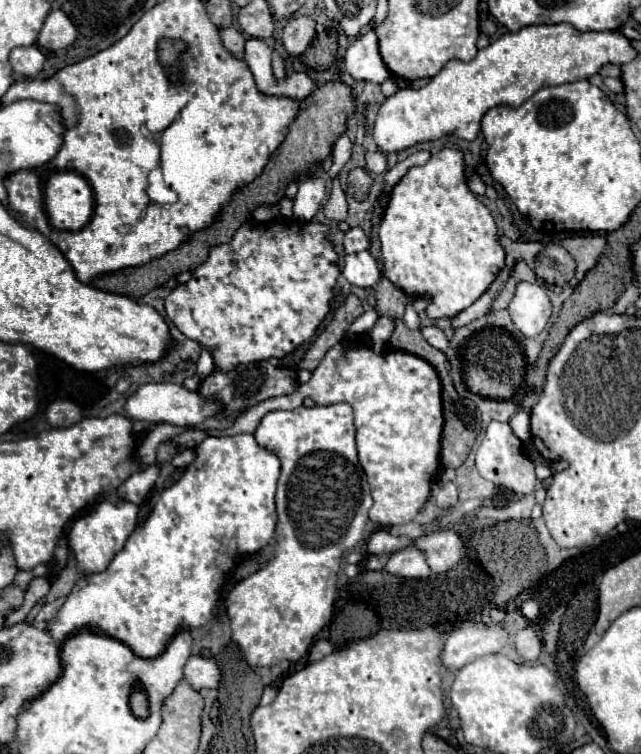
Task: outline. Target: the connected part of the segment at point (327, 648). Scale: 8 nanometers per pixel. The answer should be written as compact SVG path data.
M317 640L309 652L309 660L311 662L317 662L317 660L323 660L325 656L329 656L333 652L333 646L327 642L327 640Z

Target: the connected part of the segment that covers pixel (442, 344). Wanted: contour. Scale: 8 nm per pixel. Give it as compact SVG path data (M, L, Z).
M425 326L425 328L421 328L421 334L425 336L425 340L431 344L431 346L435 346L435 348L439 348L439 350L447 350L447 336L445 336L445 332L439 328L439 326Z

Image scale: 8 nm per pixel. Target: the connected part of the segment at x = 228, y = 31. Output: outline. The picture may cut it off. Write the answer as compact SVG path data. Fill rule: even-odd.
M229 26L229 28L225 28L225 30L221 32L221 38L223 38L225 48L227 48L229 52L233 52L235 56L241 58L243 46L245 46L245 40L247 40L245 34L243 34L237 26Z

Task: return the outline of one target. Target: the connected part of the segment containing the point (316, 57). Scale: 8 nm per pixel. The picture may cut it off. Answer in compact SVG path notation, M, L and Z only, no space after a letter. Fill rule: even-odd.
M329 28L321 32L319 36L315 36L309 48L301 54L301 60L309 68L323 70L335 62L335 54L337 54L337 30Z

